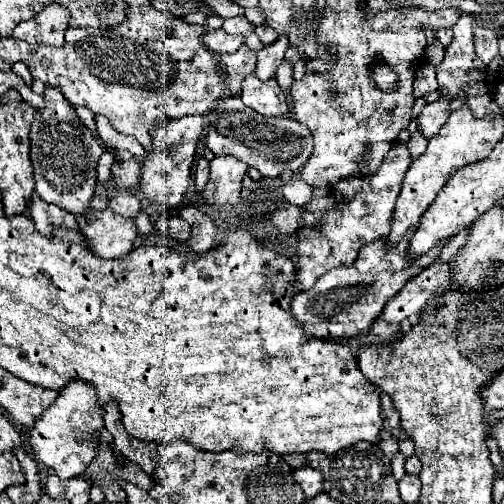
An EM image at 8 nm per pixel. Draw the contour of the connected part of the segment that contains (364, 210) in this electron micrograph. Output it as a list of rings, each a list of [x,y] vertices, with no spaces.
[[[398,144],[394,146],[386,160],[382,162],[378,174],[366,176],[366,178],[350,178],[334,186],[334,194],[338,200],[348,200],[348,202],[338,202],[334,210],[326,212],[326,226],[322,228],[302,228],[298,234],[298,268],[294,276],[294,288],[296,290],[310,290],[314,282],[326,274],[332,268],[338,266],[350,266],[360,248],[366,246],[368,242],[380,240],[388,236],[390,224],[392,224],[392,208],[400,192],[402,178],[410,166],[408,158],[408,146]]]

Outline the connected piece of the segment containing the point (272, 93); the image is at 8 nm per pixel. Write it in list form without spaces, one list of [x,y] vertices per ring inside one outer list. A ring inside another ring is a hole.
[[[250,74],[242,84],[240,98],[248,108],[256,110],[262,116],[280,118],[288,114],[286,94],[280,90],[276,80],[262,82],[256,74]]]

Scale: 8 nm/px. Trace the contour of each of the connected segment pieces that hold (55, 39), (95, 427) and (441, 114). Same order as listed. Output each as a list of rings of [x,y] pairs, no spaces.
[[[48,4],[32,20],[16,26],[12,36],[26,40],[30,44],[44,44],[44,46],[58,48],[64,44],[66,28],[68,28],[68,18],[64,6]]]
[[[82,380],[70,382],[60,390],[56,402],[44,412],[44,416],[30,430],[30,446],[32,454],[40,464],[50,468],[60,480],[76,478],[88,468],[92,458],[96,456],[96,444],[90,440],[90,432],[98,432],[104,428],[104,408],[96,404],[96,392]]]
[[[440,98],[434,104],[424,106],[424,110],[418,118],[418,130],[424,134],[424,138],[432,138],[442,128],[446,118],[450,116],[448,106],[450,106],[450,100],[446,100],[446,98]]]

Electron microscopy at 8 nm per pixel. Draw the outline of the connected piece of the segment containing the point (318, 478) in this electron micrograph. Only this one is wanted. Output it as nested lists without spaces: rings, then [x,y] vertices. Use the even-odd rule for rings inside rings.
[[[308,466],[294,470],[294,480],[302,486],[306,496],[316,496],[320,490],[324,490],[322,488],[322,474],[318,470],[308,468]]]

